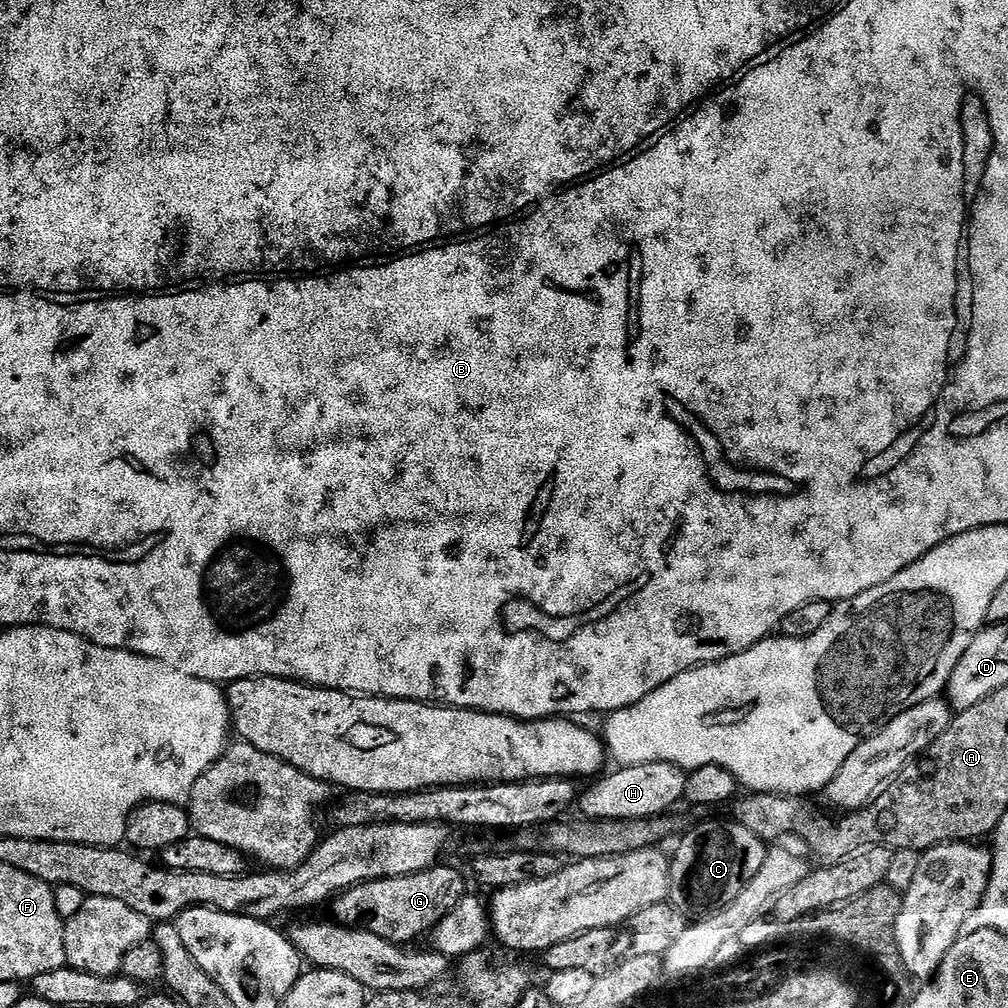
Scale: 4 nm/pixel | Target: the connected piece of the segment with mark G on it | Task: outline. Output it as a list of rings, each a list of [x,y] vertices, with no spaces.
[[[444,867],[427,868],[424,872],[402,878],[371,880],[341,892],[334,900],[335,923],[345,924],[348,928],[365,928],[367,932],[378,934],[378,938],[386,938],[386,942],[401,946],[411,945],[411,940],[419,936],[427,937],[466,895],[463,874],[456,868]]]

